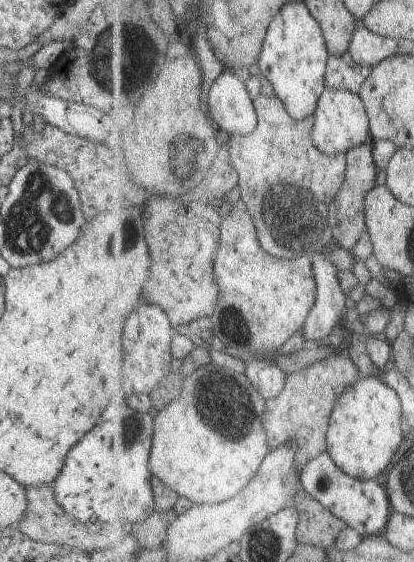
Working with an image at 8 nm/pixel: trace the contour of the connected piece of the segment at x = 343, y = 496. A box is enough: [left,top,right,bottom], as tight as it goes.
[303,450,397,536]

